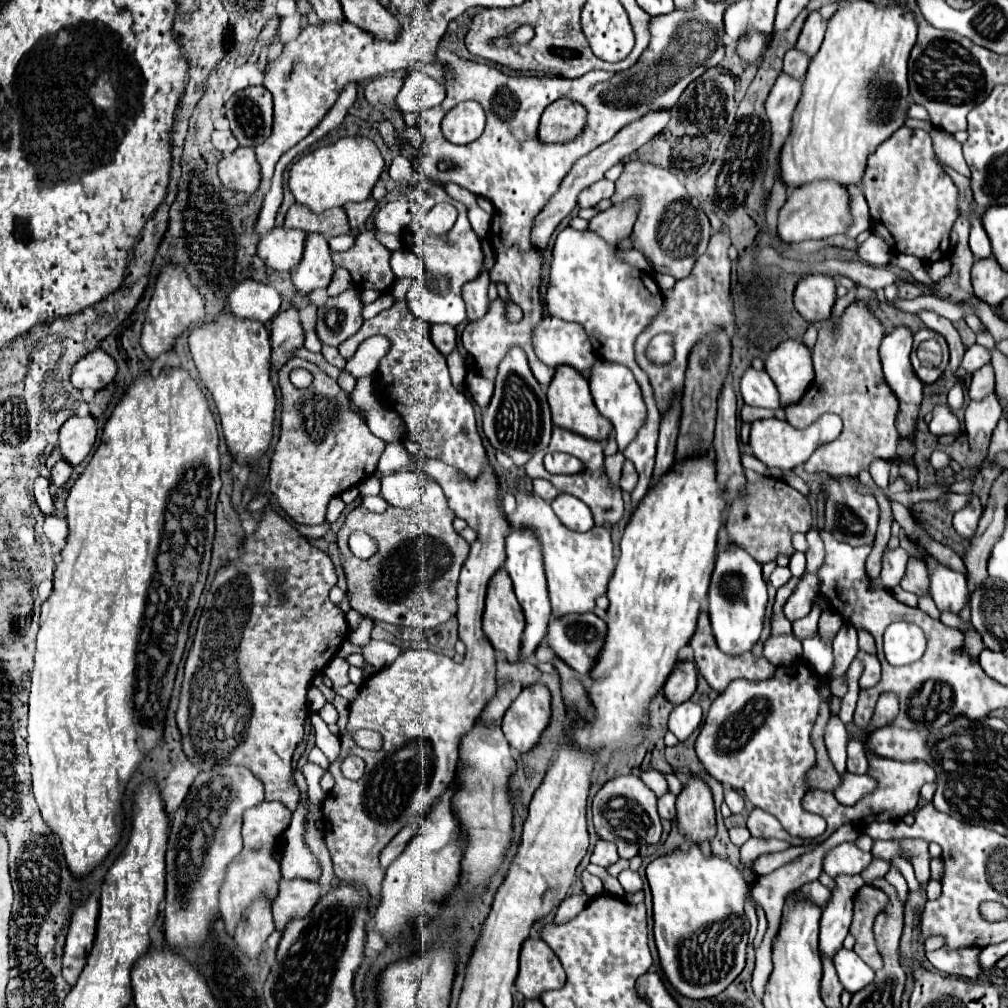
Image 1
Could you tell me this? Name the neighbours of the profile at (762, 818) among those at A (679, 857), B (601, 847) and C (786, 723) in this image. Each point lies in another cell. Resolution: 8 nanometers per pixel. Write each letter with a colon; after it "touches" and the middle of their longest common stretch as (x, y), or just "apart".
A: apart
B: apart
C: touches (780, 823)

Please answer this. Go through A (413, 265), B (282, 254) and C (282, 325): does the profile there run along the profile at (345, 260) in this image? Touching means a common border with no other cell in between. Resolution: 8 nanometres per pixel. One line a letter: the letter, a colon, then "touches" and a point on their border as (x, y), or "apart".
A: touches (390, 265)
B: apart
C: apart

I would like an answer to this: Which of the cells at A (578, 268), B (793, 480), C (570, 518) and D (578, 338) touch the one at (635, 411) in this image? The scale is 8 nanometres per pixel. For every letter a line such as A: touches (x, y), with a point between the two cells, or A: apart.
A: touches (640, 393)
B: apart
C: apart
D: touches (592, 366)

